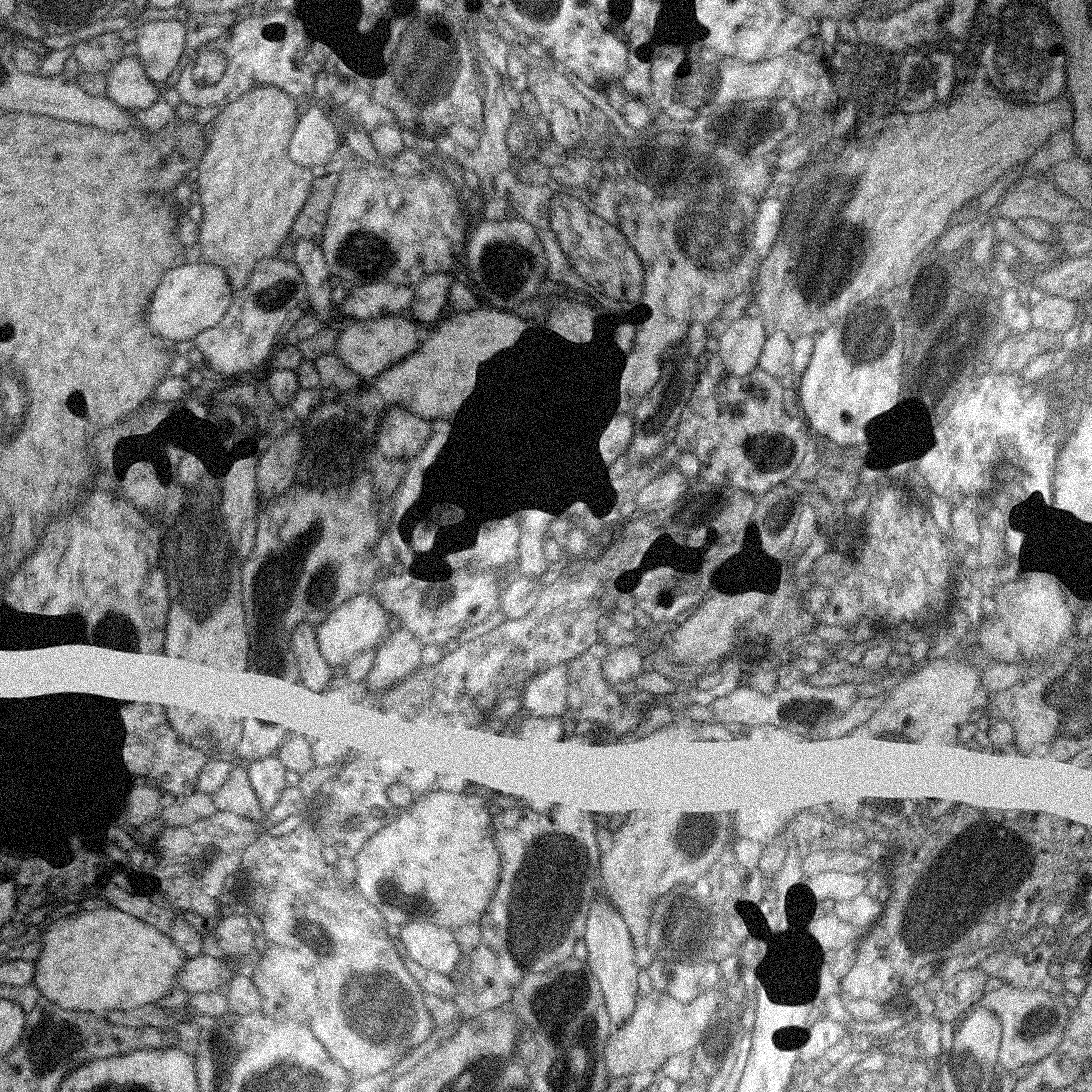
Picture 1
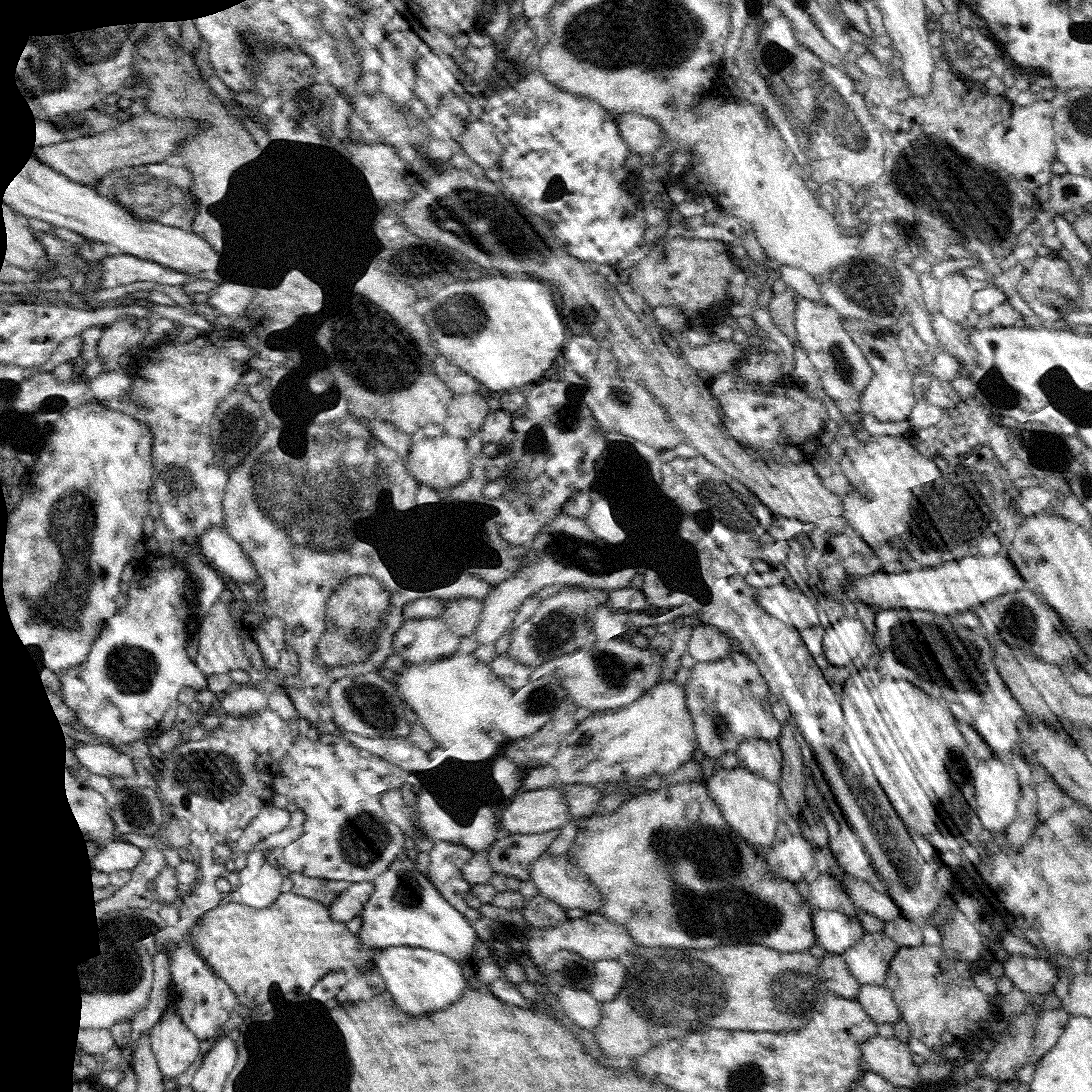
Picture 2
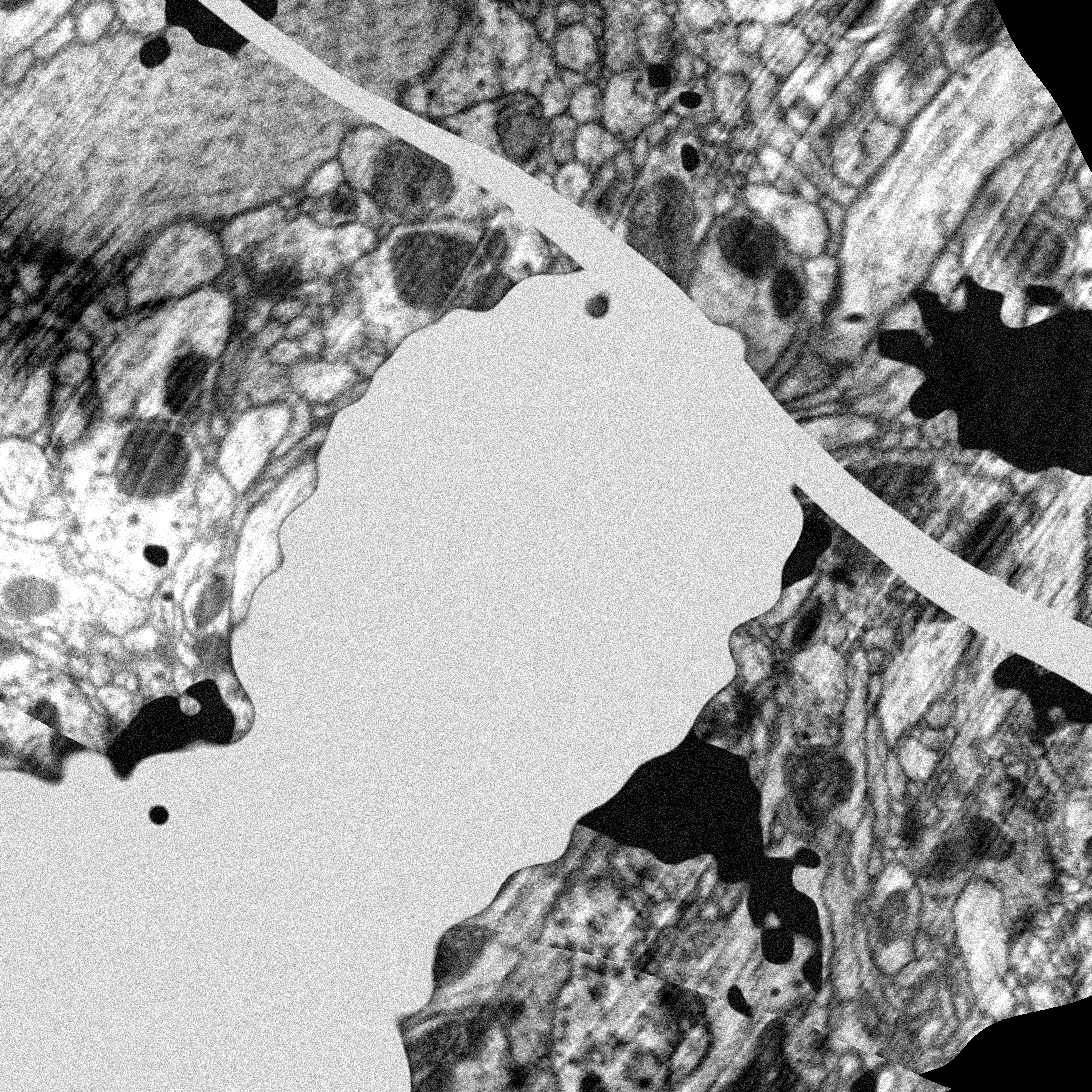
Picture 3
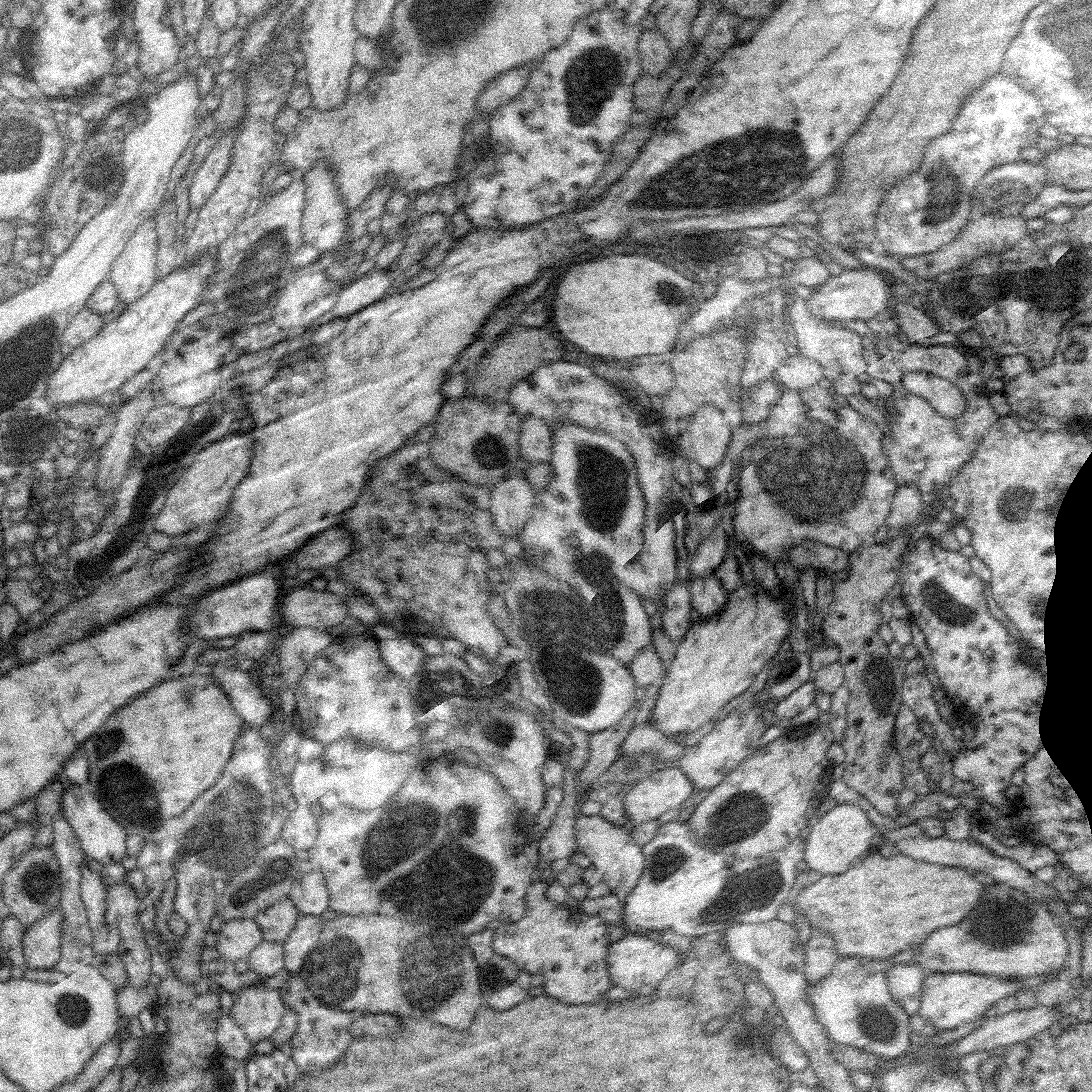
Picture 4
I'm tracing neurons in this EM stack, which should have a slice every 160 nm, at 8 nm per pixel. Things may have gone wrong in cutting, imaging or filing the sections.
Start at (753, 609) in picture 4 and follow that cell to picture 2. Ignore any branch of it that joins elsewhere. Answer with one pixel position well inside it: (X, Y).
(470, 718)

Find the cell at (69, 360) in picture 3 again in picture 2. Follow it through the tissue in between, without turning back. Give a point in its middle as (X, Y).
(349, 904)

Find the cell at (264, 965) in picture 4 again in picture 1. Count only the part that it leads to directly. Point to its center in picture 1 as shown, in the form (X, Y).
(191, 807)

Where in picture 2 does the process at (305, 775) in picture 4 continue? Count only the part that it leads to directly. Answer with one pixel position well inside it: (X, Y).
(751, 807)

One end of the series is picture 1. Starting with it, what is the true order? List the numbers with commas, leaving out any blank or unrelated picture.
1, 2, 3, 4

